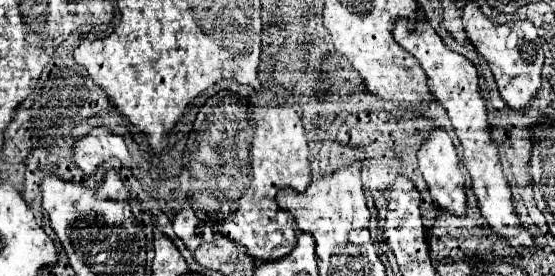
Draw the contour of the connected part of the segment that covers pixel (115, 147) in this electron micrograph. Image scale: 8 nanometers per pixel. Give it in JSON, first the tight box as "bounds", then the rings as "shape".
{"bounds":[73,127,129,175],"shape":[[[91,127],[85,137],[77,137],[73,143],[75,165],[93,175],[95,169],[109,157],[117,157],[123,165],[129,165],[129,151],[121,135],[111,133],[107,127]]]}

